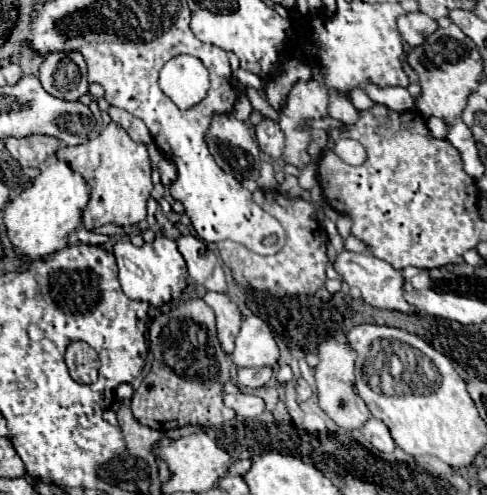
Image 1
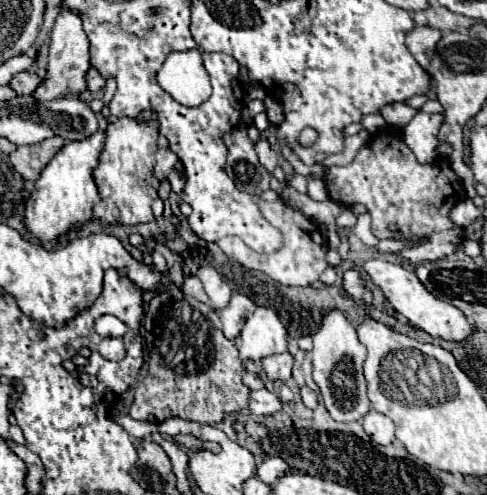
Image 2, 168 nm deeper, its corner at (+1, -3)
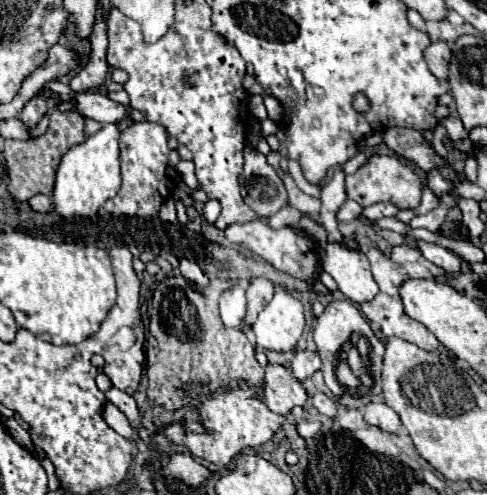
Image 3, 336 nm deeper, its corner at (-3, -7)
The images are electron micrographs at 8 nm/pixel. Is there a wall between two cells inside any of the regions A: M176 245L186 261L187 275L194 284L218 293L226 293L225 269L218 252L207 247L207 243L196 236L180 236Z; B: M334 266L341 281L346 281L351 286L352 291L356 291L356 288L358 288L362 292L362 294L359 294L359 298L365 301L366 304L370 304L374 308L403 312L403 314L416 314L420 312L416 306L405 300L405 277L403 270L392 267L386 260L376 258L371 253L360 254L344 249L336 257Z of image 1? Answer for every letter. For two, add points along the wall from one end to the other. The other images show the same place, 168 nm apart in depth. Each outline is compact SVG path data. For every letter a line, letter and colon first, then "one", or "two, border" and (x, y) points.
A: one
B: one

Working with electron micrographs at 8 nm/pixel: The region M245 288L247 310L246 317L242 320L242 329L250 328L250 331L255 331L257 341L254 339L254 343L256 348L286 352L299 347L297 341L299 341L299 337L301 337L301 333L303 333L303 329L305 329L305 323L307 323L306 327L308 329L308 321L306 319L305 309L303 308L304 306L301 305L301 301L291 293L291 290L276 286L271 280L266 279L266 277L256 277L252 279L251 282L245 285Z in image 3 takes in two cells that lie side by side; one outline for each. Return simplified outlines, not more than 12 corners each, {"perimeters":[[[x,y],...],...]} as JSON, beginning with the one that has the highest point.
{"perimeters":[[[266,277],[245,285],[247,329],[273,299],[276,285]],[[276,286],[250,327],[256,348],[286,352],[308,321],[291,290]]]}

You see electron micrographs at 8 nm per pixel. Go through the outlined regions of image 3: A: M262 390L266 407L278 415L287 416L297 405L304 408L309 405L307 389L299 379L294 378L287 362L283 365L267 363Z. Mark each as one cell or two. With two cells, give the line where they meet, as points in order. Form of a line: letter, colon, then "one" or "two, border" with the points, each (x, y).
A: one

